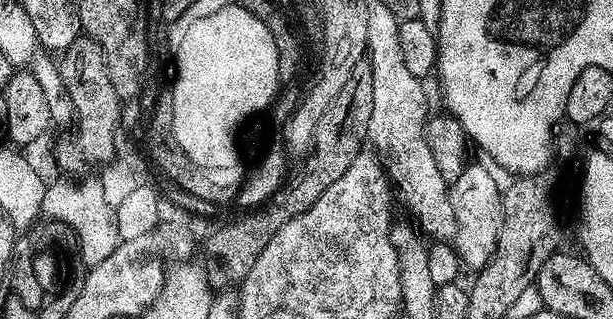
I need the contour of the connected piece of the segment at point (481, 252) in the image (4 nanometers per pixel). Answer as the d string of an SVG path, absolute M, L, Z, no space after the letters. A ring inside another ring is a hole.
M478 162L466 163L463 174L449 186L449 197L455 214L455 234L452 245L466 269L480 270L496 252L500 234L502 195L494 180Z

